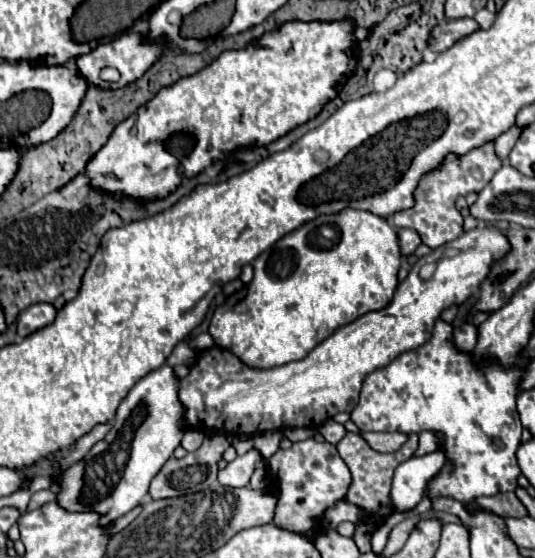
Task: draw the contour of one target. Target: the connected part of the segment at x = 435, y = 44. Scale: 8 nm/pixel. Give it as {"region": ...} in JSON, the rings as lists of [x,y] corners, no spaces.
{"region":[[[452,19],[432,29],[432,39],[428,39],[428,47],[432,51],[446,51],[452,47],[460,37],[466,37],[478,29],[474,19]]]}

